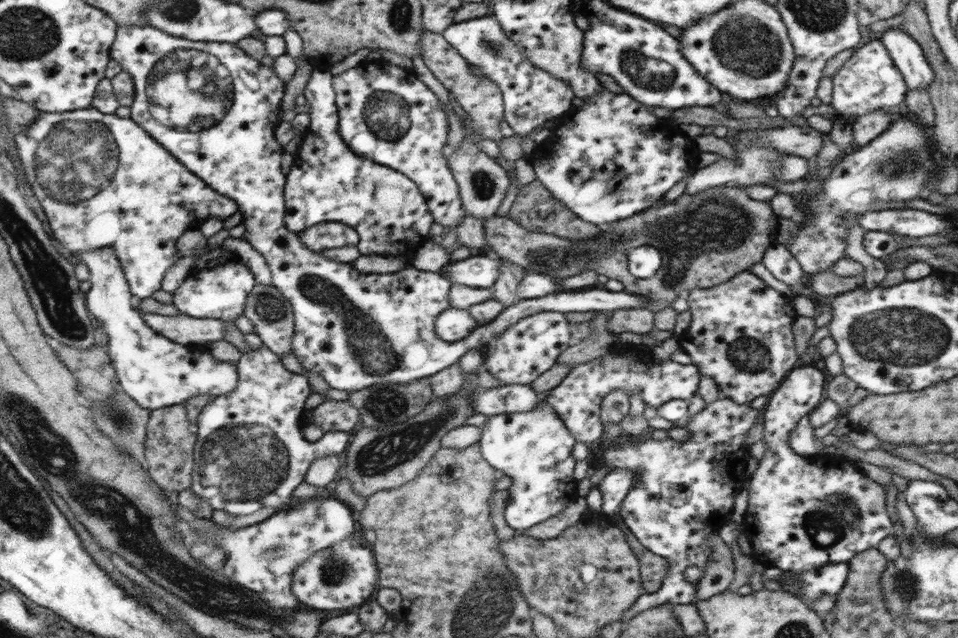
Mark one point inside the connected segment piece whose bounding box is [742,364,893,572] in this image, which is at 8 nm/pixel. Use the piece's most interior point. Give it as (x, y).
(789, 495)

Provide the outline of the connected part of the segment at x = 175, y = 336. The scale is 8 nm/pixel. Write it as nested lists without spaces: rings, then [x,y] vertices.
[[[139,312],[145,323],[162,336],[178,344],[207,343],[224,338],[225,324],[220,319],[194,318],[186,315],[162,316]]]

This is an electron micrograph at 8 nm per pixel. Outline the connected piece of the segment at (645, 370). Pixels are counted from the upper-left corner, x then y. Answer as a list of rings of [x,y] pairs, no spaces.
[[[618,340],[612,350],[590,362],[573,365],[572,370],[555,388],[551,388],[542,397],[544,401],[560,415],[566,428],[572,433],[576,442],[592,443],[604,436],[601,414],[602,399],[613,390],[623,390],[629,396],[633,392],[640,392],[645,406],[658,408],[669,400],[688,400],[698,392],[701,376],[694,364],[682,364],[674,361],[654,363],[652,352],[642,353],[633,359],[628,355],[618,355],[618,351],[641,350],[642,345],[625,345]]]

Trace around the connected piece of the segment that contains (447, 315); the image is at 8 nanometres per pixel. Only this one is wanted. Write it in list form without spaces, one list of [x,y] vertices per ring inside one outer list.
[[[450,308],[436,313],[434,332],[446,342],[454,342],[468,336],[480,324],[466,309]]]

